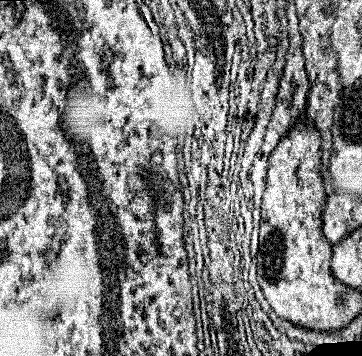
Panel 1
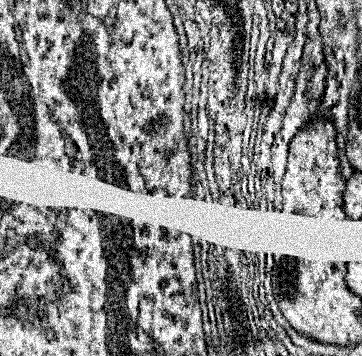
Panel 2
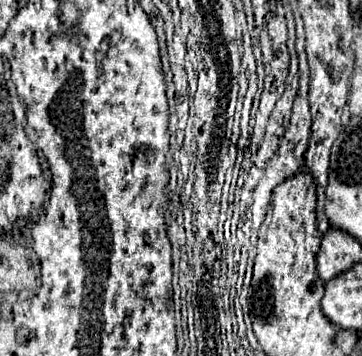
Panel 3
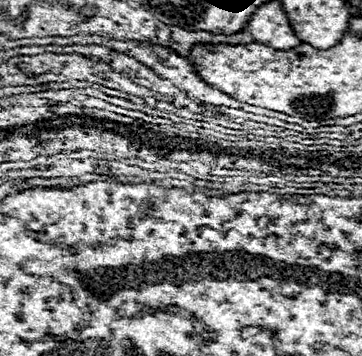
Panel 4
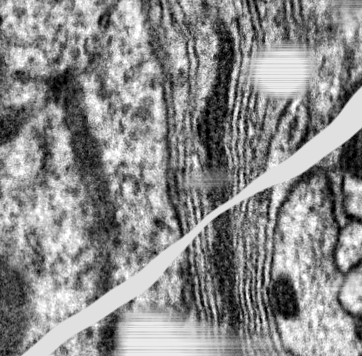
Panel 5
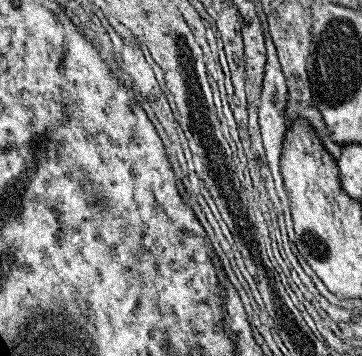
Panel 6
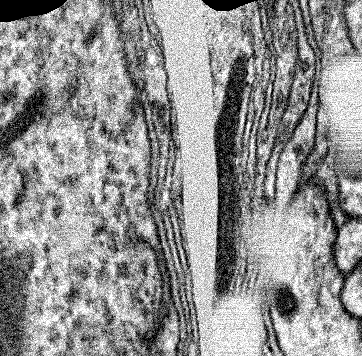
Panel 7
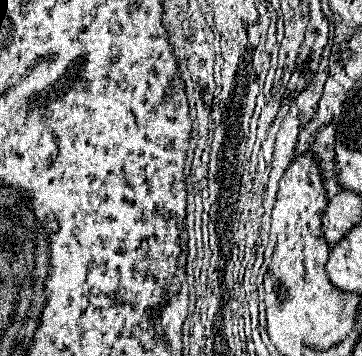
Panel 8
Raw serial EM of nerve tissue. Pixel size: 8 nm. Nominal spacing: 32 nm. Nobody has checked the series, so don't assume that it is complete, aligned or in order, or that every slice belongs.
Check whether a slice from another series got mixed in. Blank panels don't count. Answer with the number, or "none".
none

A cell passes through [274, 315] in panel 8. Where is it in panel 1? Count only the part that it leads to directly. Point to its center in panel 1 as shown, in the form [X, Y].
[295, 276]

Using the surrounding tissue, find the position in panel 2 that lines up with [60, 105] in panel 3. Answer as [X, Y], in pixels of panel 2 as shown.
[73, 74]

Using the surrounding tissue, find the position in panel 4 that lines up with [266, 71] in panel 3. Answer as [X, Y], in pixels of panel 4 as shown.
[84, 78]

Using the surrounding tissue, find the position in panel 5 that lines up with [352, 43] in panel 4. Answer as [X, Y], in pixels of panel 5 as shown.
[349, 324]

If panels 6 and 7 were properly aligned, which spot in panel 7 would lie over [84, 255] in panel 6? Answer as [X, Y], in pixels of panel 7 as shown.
[37, 226]

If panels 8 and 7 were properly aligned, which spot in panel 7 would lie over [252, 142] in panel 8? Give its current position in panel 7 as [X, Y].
[245, 157]

